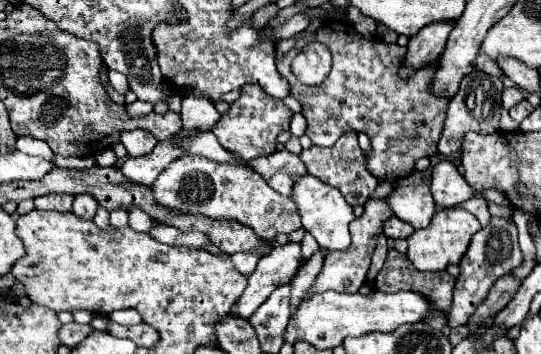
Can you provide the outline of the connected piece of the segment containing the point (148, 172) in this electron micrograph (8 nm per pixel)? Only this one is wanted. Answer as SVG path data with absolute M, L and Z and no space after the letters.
M170 139L158 143L150 155L144 157L128 157L122 161L120 171L124 173L124 177L130 183L138 183L138 185L152 185L154 179L174 161L178 159L178 151L174 151L174 143L170 143Z

